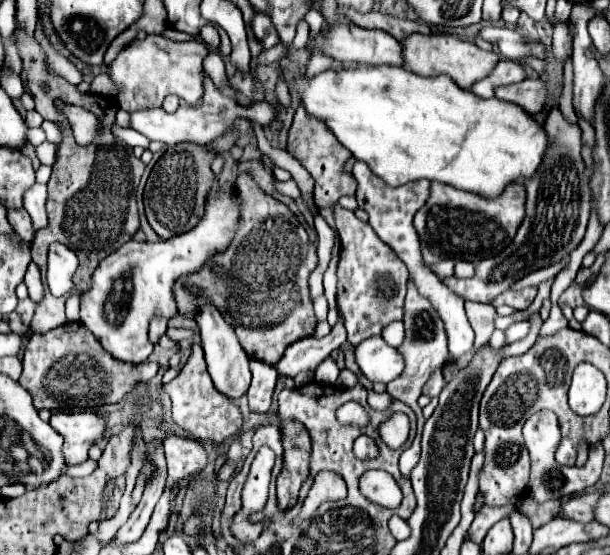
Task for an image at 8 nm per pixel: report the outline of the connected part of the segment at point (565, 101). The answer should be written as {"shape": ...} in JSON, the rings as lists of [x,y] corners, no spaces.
{"shape":[[[568,59],[563,70],[563,92],[560,98],[560,111],[570,123],[577,124],[578,118],[572,105],[573,99],[573,65],[572,59]]]}

